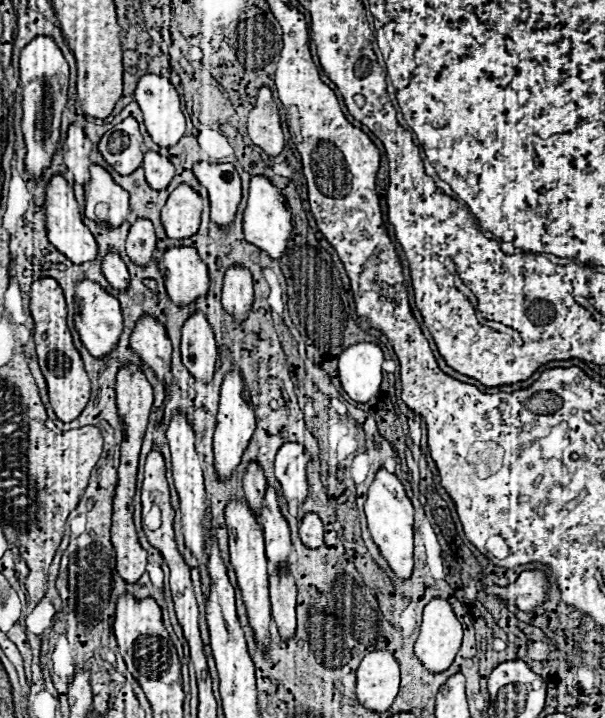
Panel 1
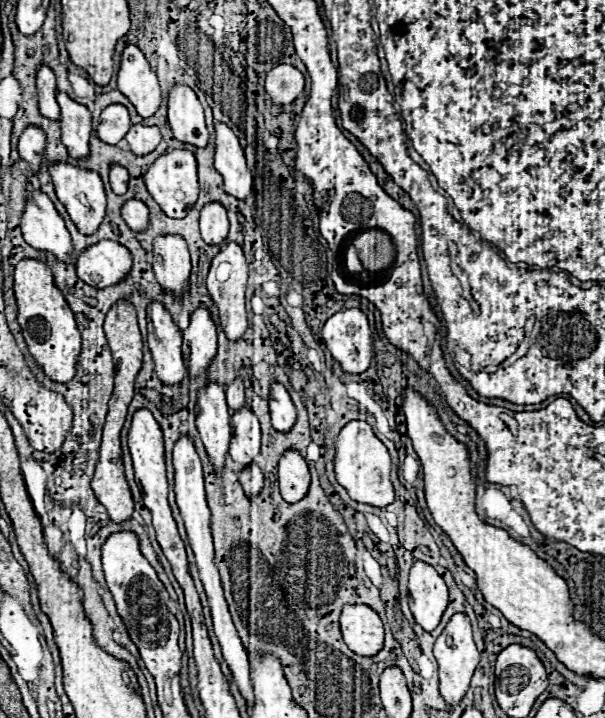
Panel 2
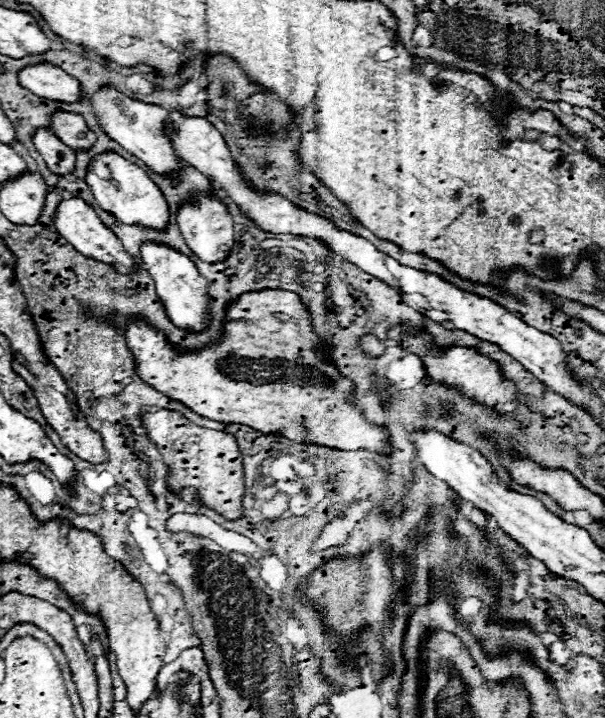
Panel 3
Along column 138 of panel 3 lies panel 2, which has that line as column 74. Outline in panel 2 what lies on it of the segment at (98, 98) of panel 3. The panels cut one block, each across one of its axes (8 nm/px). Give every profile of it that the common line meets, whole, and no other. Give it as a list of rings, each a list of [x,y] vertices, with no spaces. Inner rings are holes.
[[[58,92],[56,96],[60,104],[60,126],[62,126],[62,144],[66,146],[68,154],[72,158],[84,158],[88,156],[88,140],[92,132],[92,118],[86,106],[74,102],[66,94]]]

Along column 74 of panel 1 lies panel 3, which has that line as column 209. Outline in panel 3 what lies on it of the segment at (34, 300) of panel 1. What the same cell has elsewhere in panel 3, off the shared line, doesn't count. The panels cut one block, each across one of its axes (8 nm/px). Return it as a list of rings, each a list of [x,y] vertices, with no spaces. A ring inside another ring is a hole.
[[[260,290],[260,292],[248,292],[248,294],[242,294],[238,302],[234,302],[230,308],[228,308],[228,314],[226,314],[226,324],[224,324],[224,338],[216,344],[216,346],[210,346],[210,348],[202,348],[200,352],[196,354],[178,354],[172,344],[166,342],[166,338],[158,332],[154,332],[150,326],[146,326],[144,322],[134,322],[134,324],[126,324],[124,326],[126,330],[126,344],[128,348],[132,350],[134,358],[136,358],[136,370],[138,374],[142,376],[144,382],[148,382],[150,386],[154,386],[158,392],[164,392],[168,394],[172,400],[178,400],[182,404],[186,404],[190,410],[194,410],[196,414],[204,416],[204,418],[210,418],[210,420],[218,420],[218,422],[226,422],[226,424],[246,424],[246,426],[252,426],[260,432],[266,432],[266,434],[282,434],[286,436],[288,440],[292,442],[298,442],[298,444],[320,444],[320,446],[328,446],[328,448],[340,448],[340,450],[360,450],[360,448],[366,448],[370,452],[376,452],[376,454],[390,454],[392,452],[392,446],[390,446],[390,434],[386,428],[382,426],[376,426],[376,424],[370,424],[364,420],[360,408],[356,406],[356,400],[352,398],[350,392],[354,392],[356,384],[350,380],[350,378],[344,378],[334,364],[328,362],[324,350],[322,350],[322,344],[320,344],[320,338],[318,334],[312,330],[312,314],[308,312],[308,308],[302,304],[300,296],[296,292],[290,292],[290,290]]]

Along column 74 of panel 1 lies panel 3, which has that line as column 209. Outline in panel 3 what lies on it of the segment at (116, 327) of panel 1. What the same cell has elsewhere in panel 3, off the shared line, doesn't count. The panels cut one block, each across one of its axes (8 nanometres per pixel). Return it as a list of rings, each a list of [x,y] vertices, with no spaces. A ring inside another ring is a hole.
[[[152,242],[142,244],[140,256],[142,256],[142,264],[144,264],[146,272],[156,282],[156,294],[160,296],[160,300],[168,312],[168,318],[178,328],[188,330],[188,332],[202,332],[204,328],[208,328],[208,324],[212,320],[212,316],[208,314],[208,304],[212,302],[212,298],[208,294],[208,282],[204,280],[204,276],[200,276],[194,262],[170,246],[158,246]]]

